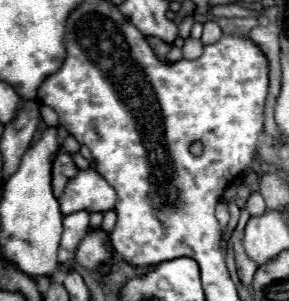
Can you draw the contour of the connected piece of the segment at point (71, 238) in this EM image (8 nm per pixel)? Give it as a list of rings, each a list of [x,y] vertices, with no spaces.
[[[74,212],[74,214],[66,216],[64,222],[62,222],[60,246],[74,252],[88,232],[88,220],[90,220],[90,216],[86,212]]]

